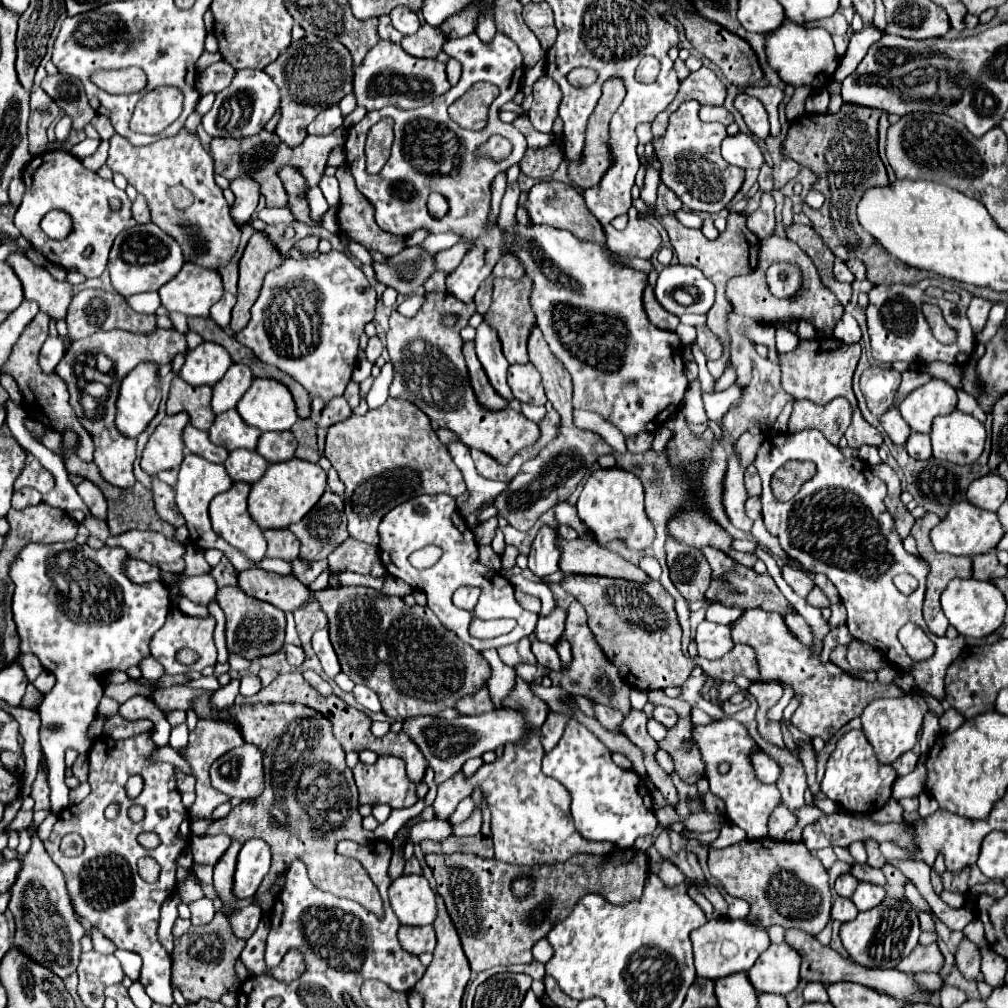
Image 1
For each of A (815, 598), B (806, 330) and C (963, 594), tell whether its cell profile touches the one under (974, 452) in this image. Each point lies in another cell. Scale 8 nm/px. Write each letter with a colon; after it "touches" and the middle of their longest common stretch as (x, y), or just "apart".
A: apart
B: apart
C: apart

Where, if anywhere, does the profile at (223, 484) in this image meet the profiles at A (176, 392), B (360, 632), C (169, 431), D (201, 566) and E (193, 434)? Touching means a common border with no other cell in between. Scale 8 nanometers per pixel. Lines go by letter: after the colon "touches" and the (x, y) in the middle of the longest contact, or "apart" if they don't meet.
A: apart
B: touches (246, 568)
C: touches (181, 461)
D: touches (196, 546)
E: touches (204, 457)

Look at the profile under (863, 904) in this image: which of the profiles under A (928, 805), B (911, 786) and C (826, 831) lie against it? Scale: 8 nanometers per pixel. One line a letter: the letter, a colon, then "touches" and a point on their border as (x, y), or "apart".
A: apart
B: apart
C: apart

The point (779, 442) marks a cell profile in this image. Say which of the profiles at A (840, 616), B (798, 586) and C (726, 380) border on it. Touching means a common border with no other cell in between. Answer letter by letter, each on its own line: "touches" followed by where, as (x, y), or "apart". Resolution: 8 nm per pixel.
A: touches (846, 611)
B: touches (806, 570)
C: apart

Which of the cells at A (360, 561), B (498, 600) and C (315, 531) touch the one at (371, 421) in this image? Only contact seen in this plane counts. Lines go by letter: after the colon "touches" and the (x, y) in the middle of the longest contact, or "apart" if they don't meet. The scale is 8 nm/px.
A: touches (363, 541)
B: touches (406, 501)
C: touches (345, 516)

